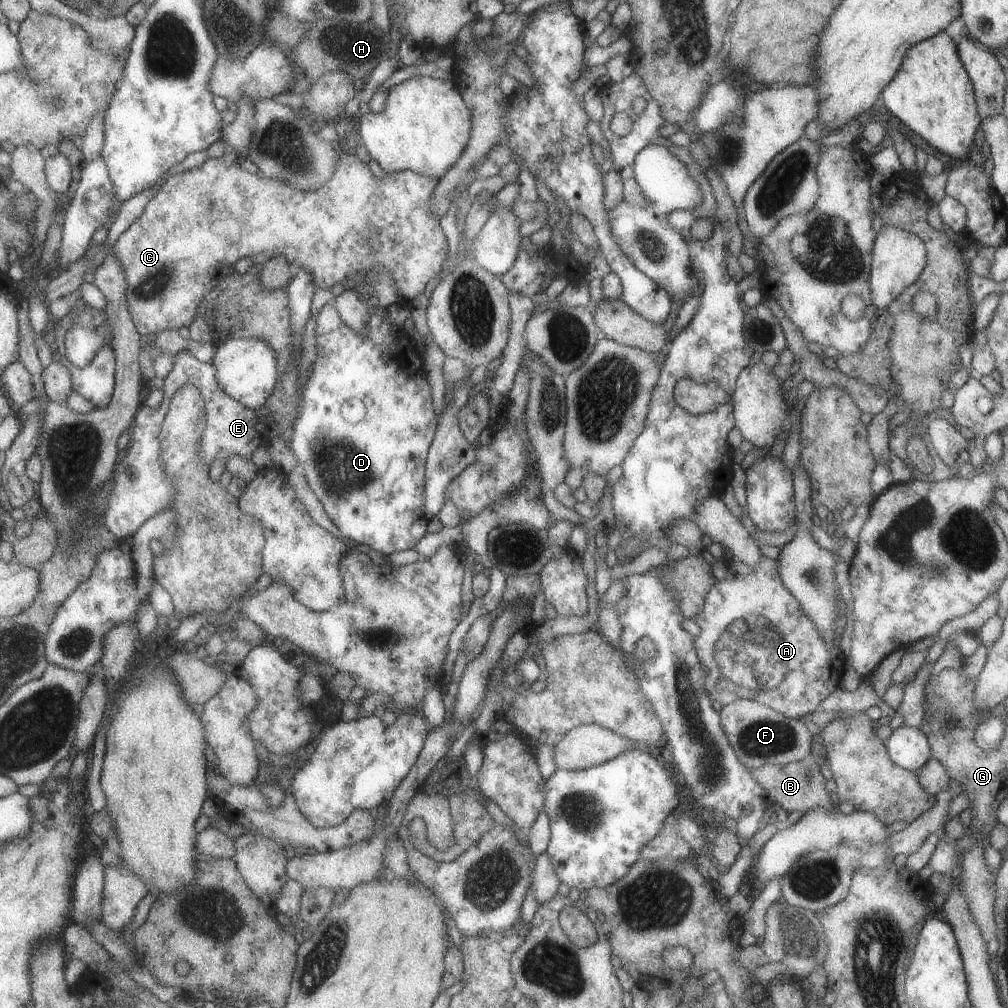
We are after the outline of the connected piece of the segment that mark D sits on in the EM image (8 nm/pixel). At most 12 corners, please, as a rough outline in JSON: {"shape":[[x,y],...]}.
{"shape":[[389,307],[320,309],[289,448],[343,536],[429,532],[440,425]]}

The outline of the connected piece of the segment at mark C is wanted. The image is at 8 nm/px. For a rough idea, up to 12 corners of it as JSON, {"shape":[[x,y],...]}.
{"shape":[[225,152],[168,176],[113,252],[143,336],[266,252],[405,304],[449,242],[432,179],[343,153],[305,192]]}

